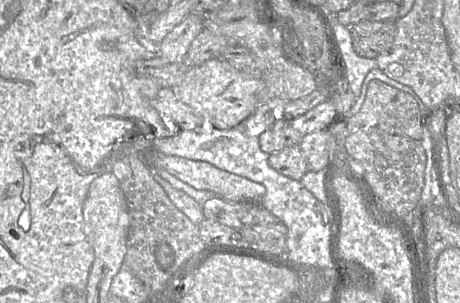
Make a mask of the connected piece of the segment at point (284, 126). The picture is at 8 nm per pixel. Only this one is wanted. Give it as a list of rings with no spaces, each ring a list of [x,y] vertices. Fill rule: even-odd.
[[[281,119],[260,134],[258,141],[264,153],[272,154],[286,147],[297,146],[303,137],[294,128],[292,119]]]

